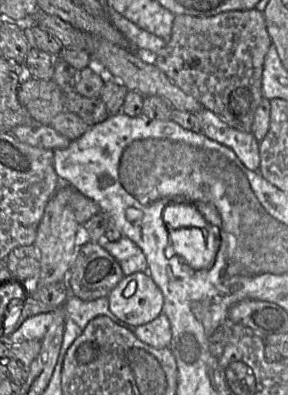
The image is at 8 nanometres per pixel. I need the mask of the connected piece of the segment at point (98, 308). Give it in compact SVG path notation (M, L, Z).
M70 294L64 303L64 311L67 318L72 319L82 330L97 316L107 316L116 324L134 330L135 326L128 324L116 317L109 308L107 297L93 301L83 301L77 296Z

